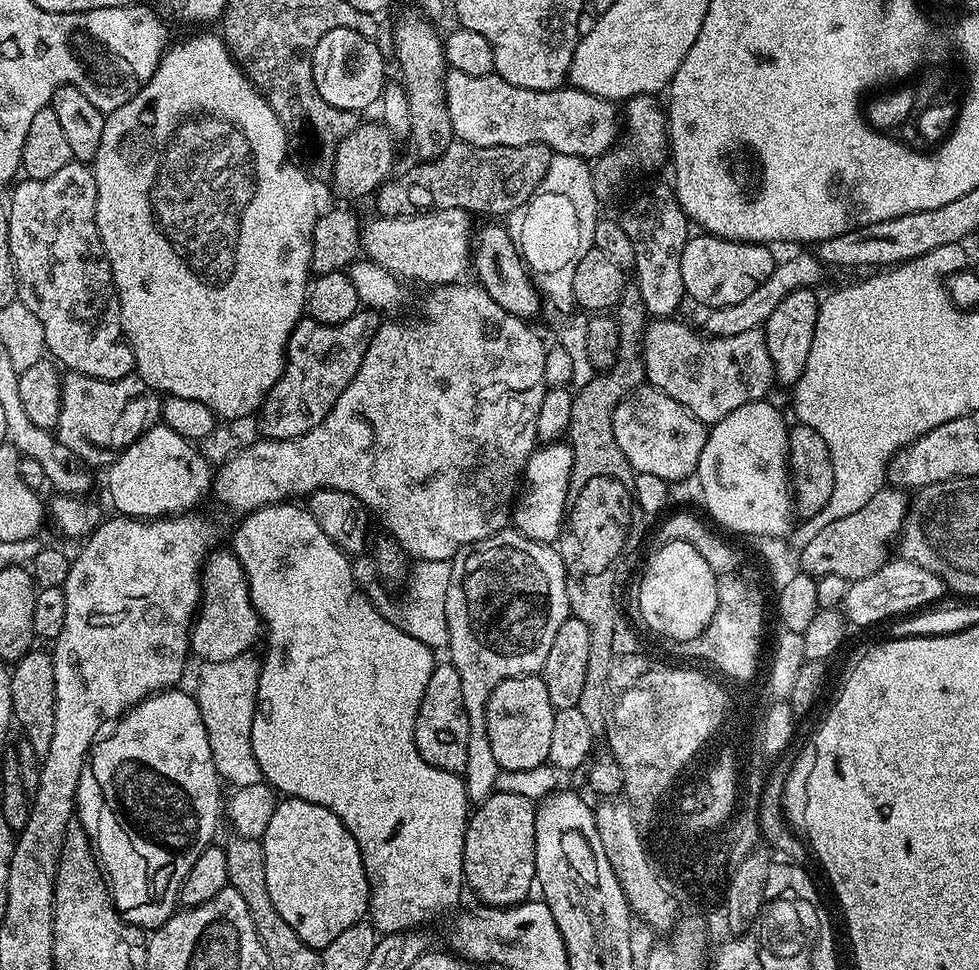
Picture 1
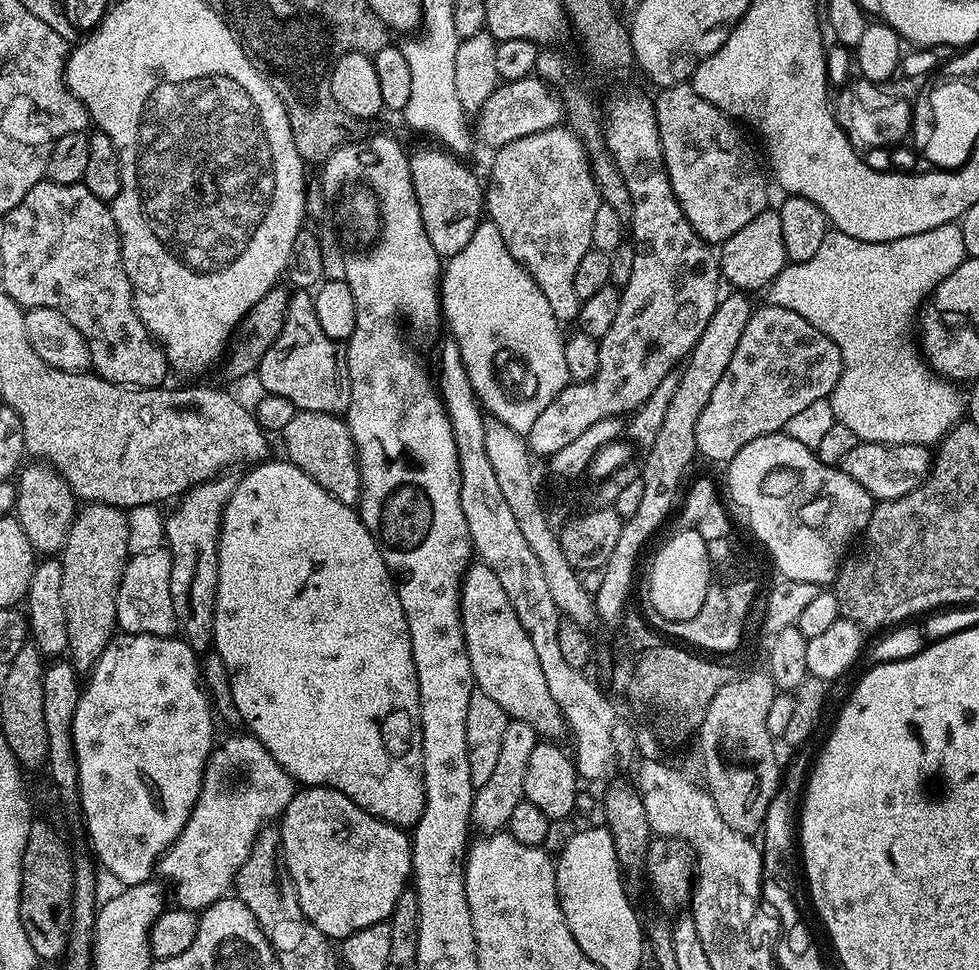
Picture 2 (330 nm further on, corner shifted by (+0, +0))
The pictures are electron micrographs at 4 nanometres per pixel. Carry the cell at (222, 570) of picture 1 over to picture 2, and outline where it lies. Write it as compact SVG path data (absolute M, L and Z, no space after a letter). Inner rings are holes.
M164 546L149 552L137 552L129 559L116 599L116 627L121 633L171 636L177 631L174 602L170 598L171 565L172 556Z

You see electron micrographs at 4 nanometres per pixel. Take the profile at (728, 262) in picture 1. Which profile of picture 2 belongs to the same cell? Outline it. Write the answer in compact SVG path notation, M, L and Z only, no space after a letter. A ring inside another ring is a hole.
M765 210L754 218L754 222L746 222L738 234L726 238L718 248L720 274L725 281L732 283L733 289L745 294L756 294L756 291L767 289L775 276L789 263L786 246L782 246L782 222L776 210Z

